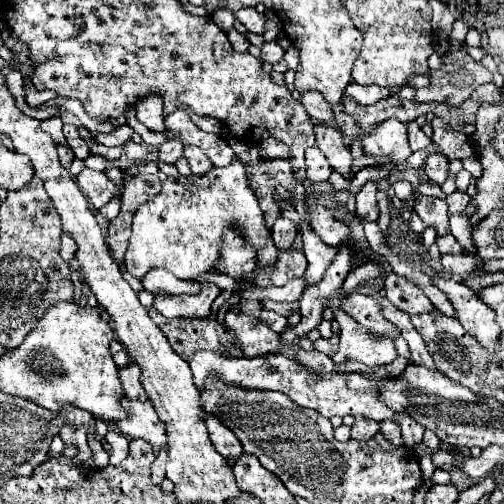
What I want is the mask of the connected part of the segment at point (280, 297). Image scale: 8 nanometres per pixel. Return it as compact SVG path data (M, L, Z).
M294 278L288 284L284 284L282 288L270 286L270 288L252 288L252 290L243 290L240 293L241 300L262 300L262 298L270 298L276 302L296 302L300 292L304 292L306 282L304 278Z

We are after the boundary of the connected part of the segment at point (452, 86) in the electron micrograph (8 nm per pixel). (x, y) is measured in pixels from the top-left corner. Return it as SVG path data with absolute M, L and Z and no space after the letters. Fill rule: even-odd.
M462 48L444 54L444 66L440 70L430 70L430 86L416 90L414 100L458 106L486 82L492 82L492 74Z

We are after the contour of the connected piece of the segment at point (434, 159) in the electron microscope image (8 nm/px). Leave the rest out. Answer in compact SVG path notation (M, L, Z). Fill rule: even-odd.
M438 154L428 156L422 168L430 180L434 180L436 184L444 184L448 176L448 160L444 156L438 156Z

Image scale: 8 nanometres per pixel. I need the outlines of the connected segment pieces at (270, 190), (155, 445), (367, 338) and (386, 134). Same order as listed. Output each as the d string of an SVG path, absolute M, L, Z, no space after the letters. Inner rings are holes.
M262 160L258 166L246 170L250 176L252 188L260 196L260 208L266 216L268 228L278 218L278 208L272 200L272 194L280 194L282 198L290 198L290 194L296 194L298 198L306 196L306 188L300 180L294 178L294 172L290 168L288 160Z
M124 400L124 408L128 408L130 416L116 422L120 432L130 438L146 440L152 446L152 452L158 454L158 450L168 444L168 434L166 424L158 418L152 404L144 404L140 400Z
M332 301L328 302L325 308L333 311L334 319L340 324L338 352L332 354L334 362L356 360L366 366L386 366L398 356L394 342L390 338L372 336L372 332L364 330L360 324L348 318L348 315Z
M384 120L372 134L364 134L364 152L374 158L394 160L394 164L406 160L412 150L408 146L408 128L400 120Z

